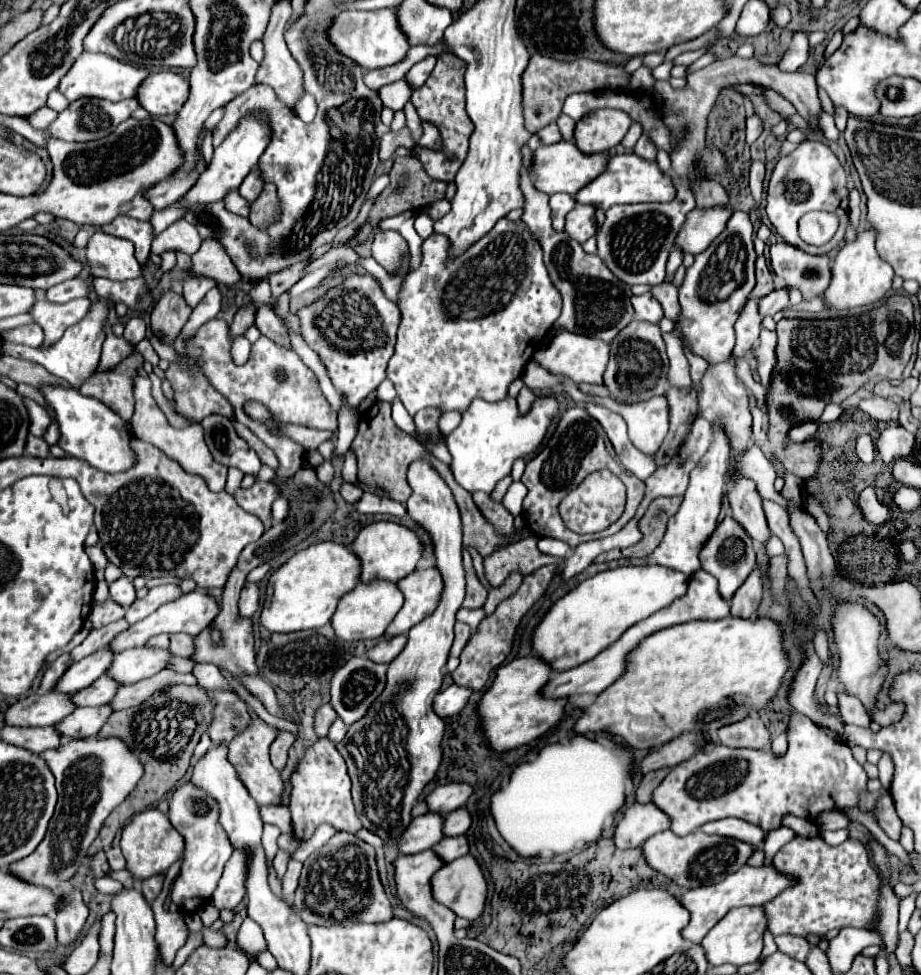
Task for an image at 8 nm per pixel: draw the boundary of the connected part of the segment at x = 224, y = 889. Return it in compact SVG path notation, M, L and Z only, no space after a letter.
M234 849L232 857L228 859L218 887L210 899L218 909L236 909L236 905L240 905L246 897L246 873L250 855L250 851Z

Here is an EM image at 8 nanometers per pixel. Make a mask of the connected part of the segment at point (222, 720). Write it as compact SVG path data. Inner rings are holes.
M228 689L208 691L208 697L214 705L214 719L208 727L208 735L212 743L218 743L218 739L226 739L226 743L230 743L234 733L246 729L246 719L250 719L246 703Z

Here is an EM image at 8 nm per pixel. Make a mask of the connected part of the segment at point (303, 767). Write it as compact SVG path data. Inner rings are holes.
M328 737L314 743L314 747L306 751L306 757L300 761L298 769L292 773L290 813L292 813L294 835L298 835L298 839L302 841L308 839L320 823L330 823L332 827L348 833L362 829L362 823L356 817L350 795L350 777L346 773L346 763L338 753L336 745Z

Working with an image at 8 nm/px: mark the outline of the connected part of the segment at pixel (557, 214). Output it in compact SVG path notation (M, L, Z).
M566 193L552 195L550 197L550 207L552 207L552 227L556 231L564 231L564 219L576 207L574 197L570 197Z

